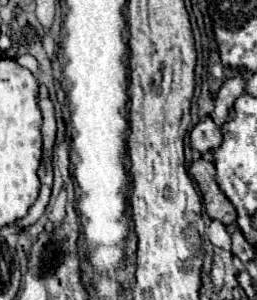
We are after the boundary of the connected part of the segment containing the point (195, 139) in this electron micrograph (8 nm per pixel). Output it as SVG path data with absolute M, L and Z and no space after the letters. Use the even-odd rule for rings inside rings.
M206 118L202 122L198 122L192 132L190 132L190 146L194 150L198 150L200 154L214 150L222 144L222 132L220 128L212 122L212 118Z

